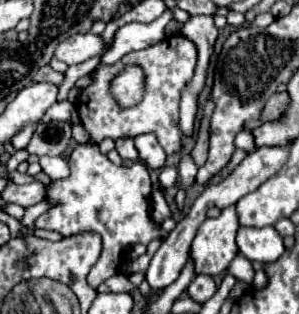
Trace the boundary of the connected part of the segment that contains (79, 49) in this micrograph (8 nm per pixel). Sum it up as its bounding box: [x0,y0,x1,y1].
[55,33,111,65]

